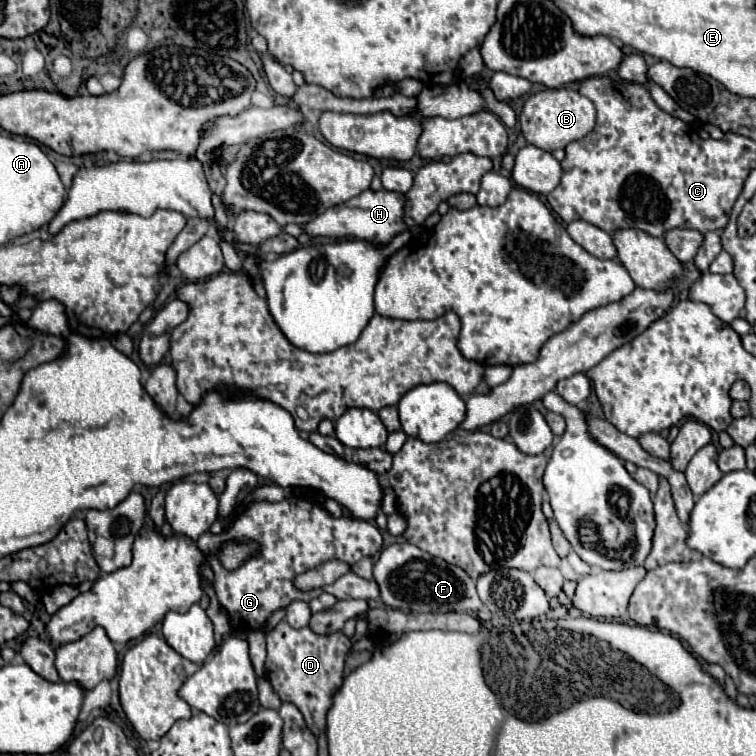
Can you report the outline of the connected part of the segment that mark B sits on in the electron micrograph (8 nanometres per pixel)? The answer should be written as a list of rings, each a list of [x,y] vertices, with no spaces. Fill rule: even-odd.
[[[570,88],[542,90],[530,94],[520,112],[520,128],[526,142],[546,152],[552,152],[556,148],[566,148],[570,142],[584,138],[594,128],[594,122],[596,122],[594,104],[586,96]]]

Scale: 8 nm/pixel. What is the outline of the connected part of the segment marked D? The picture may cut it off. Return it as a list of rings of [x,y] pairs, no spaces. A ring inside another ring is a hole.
[[[286,620],[266,632],[266,674],[282,702],[292,702],[304,714],[306,724],[318,736],[326,728],[326,714],[332,706],[332,696],[344,680],[344,658],[352,642],[342,632],[328,636],[314,634],[310,628],[294,630]]]

